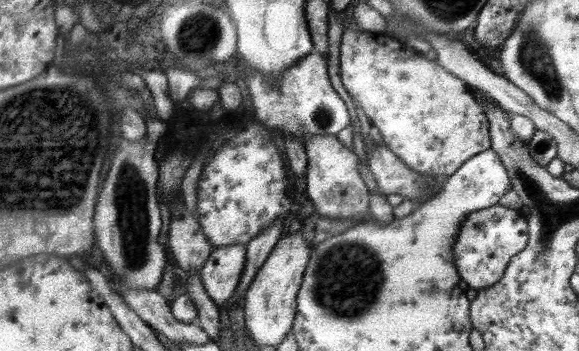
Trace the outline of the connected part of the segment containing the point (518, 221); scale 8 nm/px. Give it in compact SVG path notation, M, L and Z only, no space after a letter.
M500 204L482 208L462 222L454 242L454 263L458 275L469 288L476 291L490 288L503 276L510 259L522 252L529 239L529 226L519 209L510 209Z

